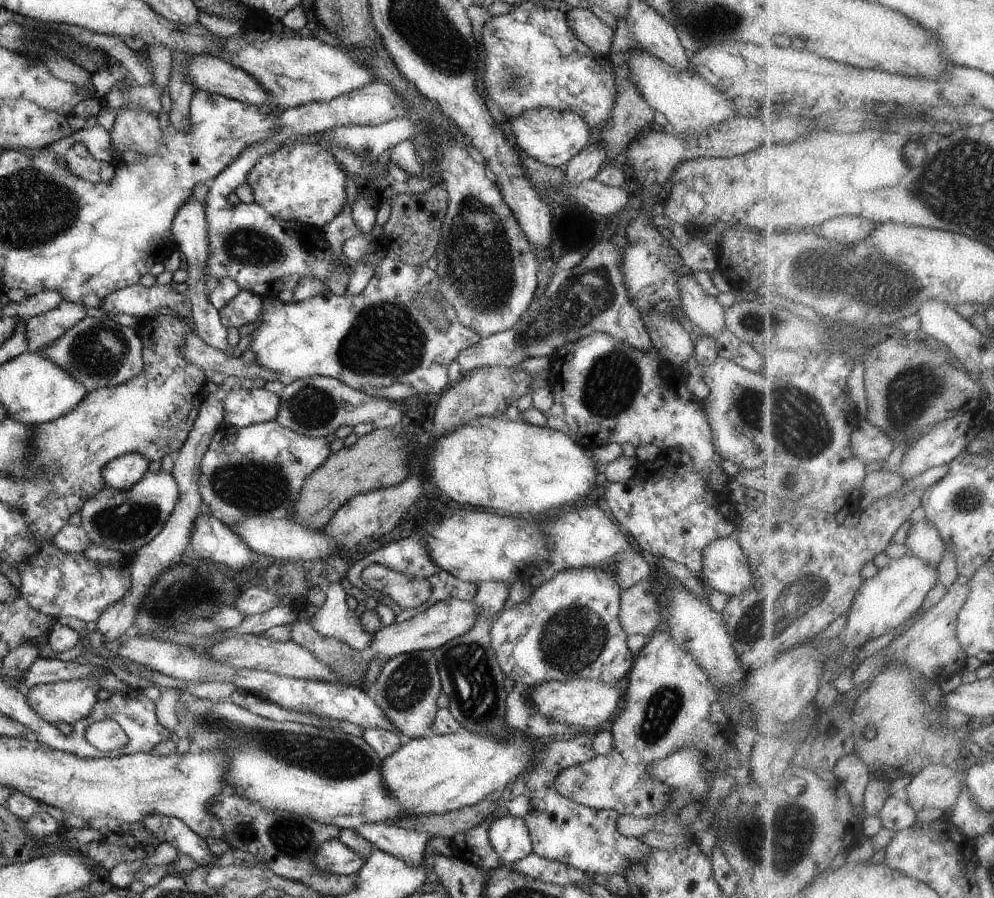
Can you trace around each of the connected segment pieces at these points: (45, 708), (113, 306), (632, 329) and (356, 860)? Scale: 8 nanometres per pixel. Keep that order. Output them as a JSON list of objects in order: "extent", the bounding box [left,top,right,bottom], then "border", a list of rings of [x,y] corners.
[{"extent":[26,680,100,725],"border":[[[70,680],[52,684],[42,684],[26,691],[28,704],[46,722],[66,722],[74,725],[78,720],[87,718],[97,701],[100,684],[90,680]]]},{"extent":[99,284,192,318],"border":[[[154,284],[152,287],[136,285],[116,290],[108,296],[99,299],[99,308],[113,314],[128,314],[130,316],[148,316],[153,310],[168,308],[180,318],[192,318],[190,300],[184,294],[172,290],[170,284],[161,286]]]},{"extent":[455,230,653,372],"border":[[[613,230],[584,260],[570,270],[558,270],[546,290],[534,298],[522,318],[510,330],[482,338],[480,342],[462,350],[455,359],[463,372],[472,372],[486,366],[516,367],[526,358],[550,357],[568,342],[584,339],[593,333],[605,333],[619,344],[648,352],[653,345],[641,320],[641,314],[632,304],[628,288],[624,284],[622,249],[612,242]]]},{"extent":[315,840,366,876],"border":[[[332,840],[320,846],[320,850],[316,852],[315,864],[318,870],[350,876],[360,872],[365,860],[366,858],[356,854],[356,850],[350,850],[338,840]]]}]

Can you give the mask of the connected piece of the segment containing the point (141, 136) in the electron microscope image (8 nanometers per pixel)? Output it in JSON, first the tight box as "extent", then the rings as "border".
{"extent":[109,108,162,156],"border":[[[121,108],[109,134],[116,152],[132,150],[136,151],[138,156],[154,154],[162,142],[162,129],[157,116],[142,108]]]}

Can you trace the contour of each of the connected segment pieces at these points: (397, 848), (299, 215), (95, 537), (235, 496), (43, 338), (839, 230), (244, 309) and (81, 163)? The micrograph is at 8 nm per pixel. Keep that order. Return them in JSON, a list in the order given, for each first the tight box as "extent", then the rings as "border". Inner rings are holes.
[{"extent":[355,823,431,866],"border":[[[368,823],[355,829],[360,836],[366,838],[374,849],[390,854],[399,860],[404,860],[411,866],[420,866],[424,862],[425,850],[431,837],[428,834],[398,827],[392,823]]]},{"extent":[248,142,346,228],"border":[[[294,142],[260,158],[248,174],[254,203],[282,221],[322,228],[345,207],[346,172],[322,143]]]},{"extent":[78,469,180,555],"border":[[[161,469],[158,472],[147,471],[142,480],[129,490],[114,490],[104,484],[100,492],[84,502],[78,514],[82,518],[82,528],[95,546],[133,555],[162,531],[178,498],[180,490],[172,474]]]},{"extent":[198,421,331,526],"border":[[[275,421],[264,422],[260,424],[254,424],[251,426],[246,426],[243,428],[235,428],[234,426],[225,425],[221,427],[214,437],[212,438],[208,450],[204,452],[204,456],[200,460],[200,476],[198,476],[198,488],[200,490],[200,496],[203,503],[205,503],[209,510],[211,511],[211,516],[220,520],[223,524],[228,526],[236,526],[238,522],[242,522],[242,518],[248,518],[248,516],[258,516],[262,518],[270,519],[290,519],[292,518],[292,510],[296,506],[296,500],[306,478],[318,470],[320,466],[331,456],[330,442],[326,438],[309,438],[308,436],[303,436],[294,432],[294,430],[289,430],[280,426]]]},{"extent":[26,301,86,352],"border":[[[63,301],[49,312],[28,318],[26,321],[27,350],[38,352],[42,348],[52,346],[52,342],[56,342],[74,324],[86,317],[84,308],[80,304]]]},{"extent":[822,216,876,244],"border":[[[840,216],[840,218],[828,220],[822,230],[824,230],[824,236],[850,244],[872,234],[874,226],[876,226],[874,222],[860,216]]]},{"extent":[219,291,263,328],"border":[[[240,291],[226,306],[219,310],[222,325],[228,328],[242,328],[258,320],[263,310],[263,298],[256,294]]]},{"extent":[62,147,114,183],"border":[[[71,147],[66,152],[62,160],[66,162],[66,166],[68,166],[72,174],[76,174],[76,176],[89,183],[110,182],[112,176],[114,176],[114,162],[100,162],[92,159],[90,156],[79,156],[74,147]]]}]

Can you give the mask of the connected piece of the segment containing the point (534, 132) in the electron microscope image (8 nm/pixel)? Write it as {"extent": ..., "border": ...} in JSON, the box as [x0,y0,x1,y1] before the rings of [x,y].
{"extent":[512,108,595,166],"border":[[[552,108],[530,110],[526,114],[512,118],[512,132],[516,136],[516,147],[528,156],[548,166],[566,165],[576,154],[580,154],[595,139],[595,132],[574,112],[558,112]]]}

